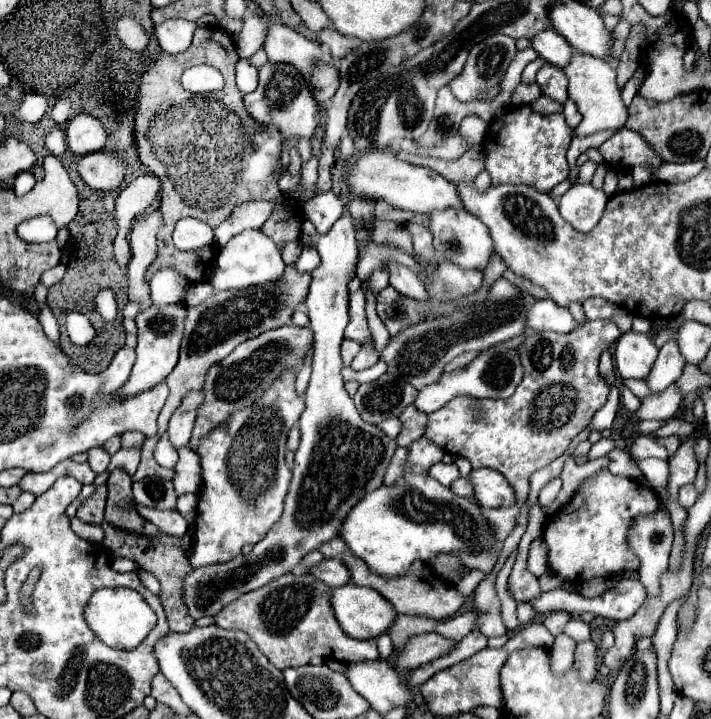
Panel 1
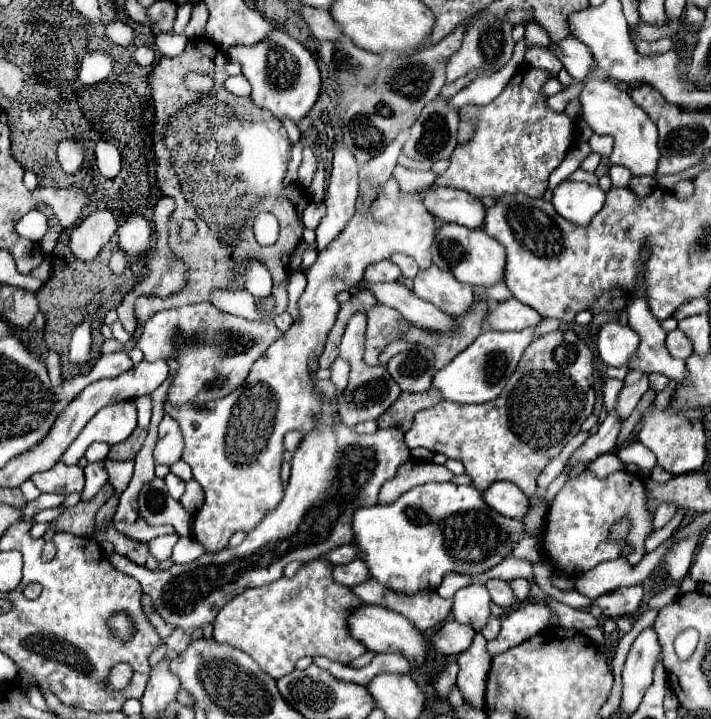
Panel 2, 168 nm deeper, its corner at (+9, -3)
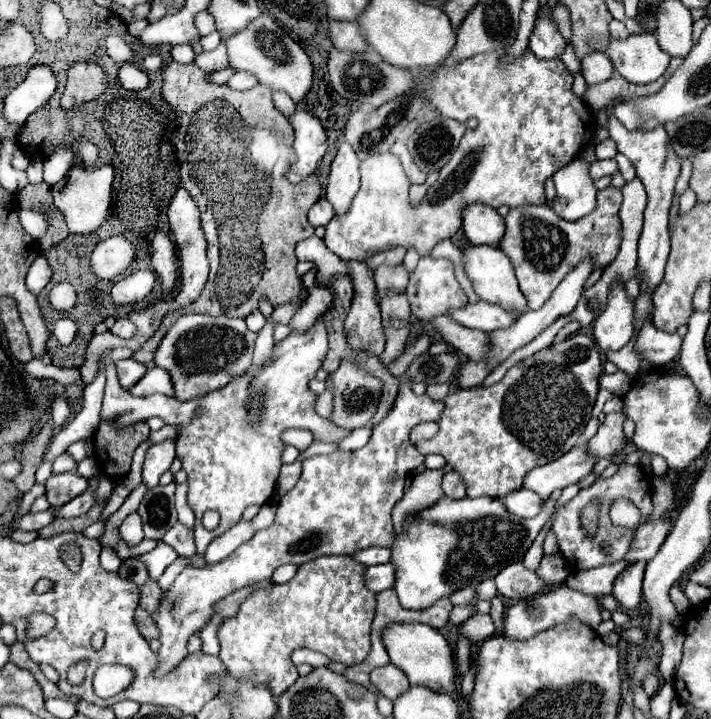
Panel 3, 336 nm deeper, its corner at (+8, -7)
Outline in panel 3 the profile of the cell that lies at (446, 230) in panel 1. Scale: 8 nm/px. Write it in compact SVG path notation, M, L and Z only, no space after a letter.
M468 245L462 249L464 253L464 273L474 285L474 291L480 299L488 303L498 303L504 309L514 309L518 313L526 311L526 299L518 289L518 281L514 277L514 267L510 259L498 249L490 245Z

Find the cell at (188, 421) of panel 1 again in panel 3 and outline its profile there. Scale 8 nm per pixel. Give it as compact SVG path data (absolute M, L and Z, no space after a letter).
M164 439L162 443L156 443L146 451L142 479L144 483L148 483L148 489L158 485L160 475L170 469L174 457L176 457L176 439Z

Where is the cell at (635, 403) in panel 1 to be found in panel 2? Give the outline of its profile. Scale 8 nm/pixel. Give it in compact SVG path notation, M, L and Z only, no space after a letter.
M607 377L607 379L603 381L601 393L603 393L603 403L605 403L607 409L613 409L613 407L615 407L617 395L619 395L621 387L623 387L623 379L609 379L609 377Z

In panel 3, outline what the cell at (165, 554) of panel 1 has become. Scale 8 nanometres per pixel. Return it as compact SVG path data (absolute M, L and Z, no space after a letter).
M138 607L136 609L136 625L140 629L140 633L144 635L144 639L158 639L160 637L160 631L152 619L152 615L144 609L144 607Z

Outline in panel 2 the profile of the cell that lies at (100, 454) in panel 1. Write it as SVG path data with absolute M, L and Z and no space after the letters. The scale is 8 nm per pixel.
M103 461L89 463L85 467L85 489L81 491L81 501L91 501L105 483L107 483L107 471Z

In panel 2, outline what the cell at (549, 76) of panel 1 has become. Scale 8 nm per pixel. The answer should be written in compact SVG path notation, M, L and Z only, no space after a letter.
M531 47L525 53L525 61L531 67L541 67L551 71L553 75L557 75L563 67L563 63L559 63L559 59L553 55L553 51L549 47Z

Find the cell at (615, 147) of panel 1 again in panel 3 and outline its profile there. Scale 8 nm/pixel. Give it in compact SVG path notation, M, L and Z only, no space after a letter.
M604 139L596 145L596 157L598 159L612 159L616 155L616 143L612 143L612 139Z

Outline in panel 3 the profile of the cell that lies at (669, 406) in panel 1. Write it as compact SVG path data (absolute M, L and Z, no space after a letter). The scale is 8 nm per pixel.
M574 447L566 455L558 457L552 463L534 467L524 479L524 487L538 493L542 499L548 499L552 491L564 489L570 483L576 483L592 473L598 457L590 455L586 447Z

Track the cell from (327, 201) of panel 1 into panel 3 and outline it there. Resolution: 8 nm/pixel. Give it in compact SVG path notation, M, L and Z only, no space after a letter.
M324 197L318 199L312 205L312 209L308 211L308 221L310 221L312 227L326 227L332 221L332 217L334 217L334 211L332 211L330 203Z

